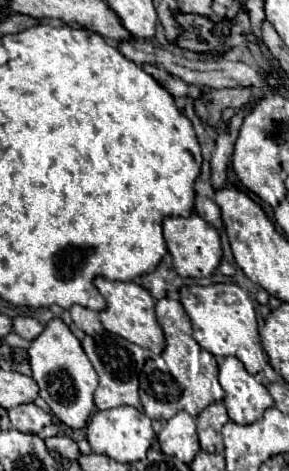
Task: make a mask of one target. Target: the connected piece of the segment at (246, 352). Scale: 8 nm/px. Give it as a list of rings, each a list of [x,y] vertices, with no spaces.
[[[211,284],[211,286],[183,286],[181,304],[191,318],[193,338],[201,348],[209,350],[213,356],[237,356],[249,374],[259,374],[267,364],[267,356],[261,348],[261,338],[257,332],[255,308],[247,292],[237,284]]]

